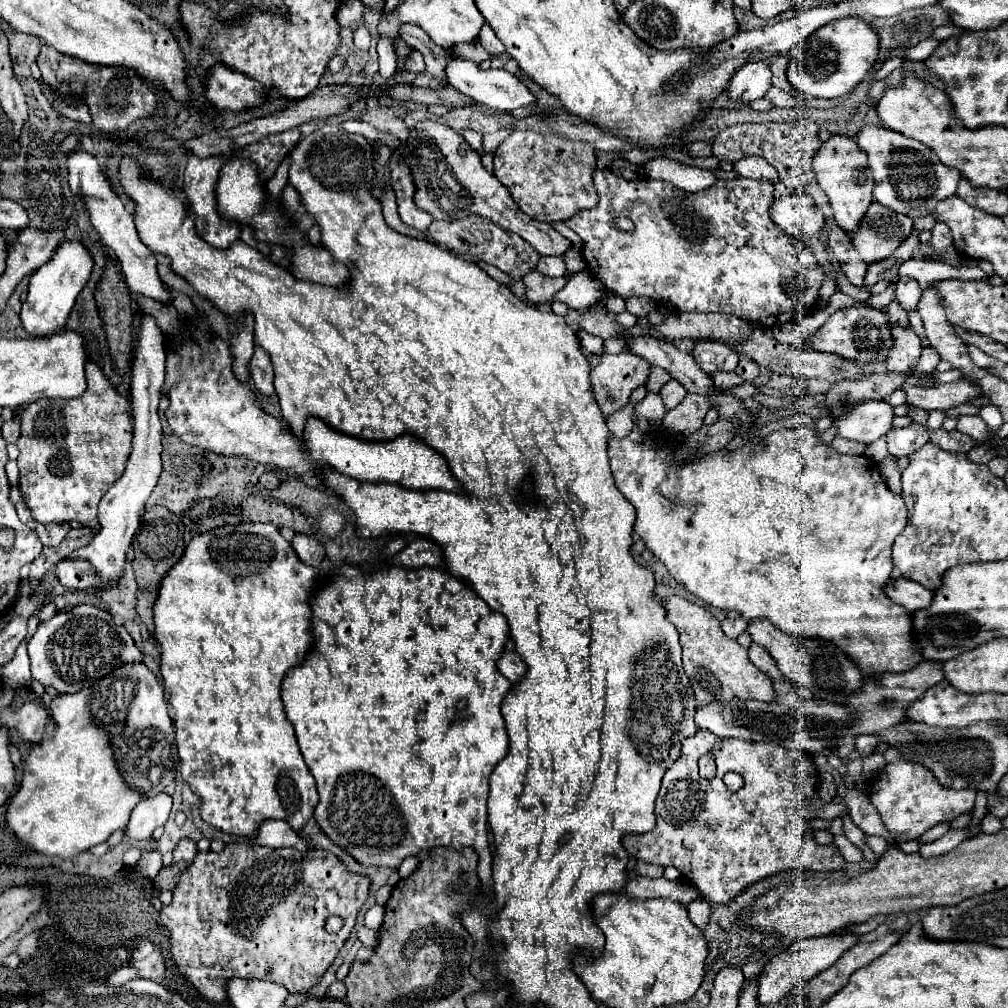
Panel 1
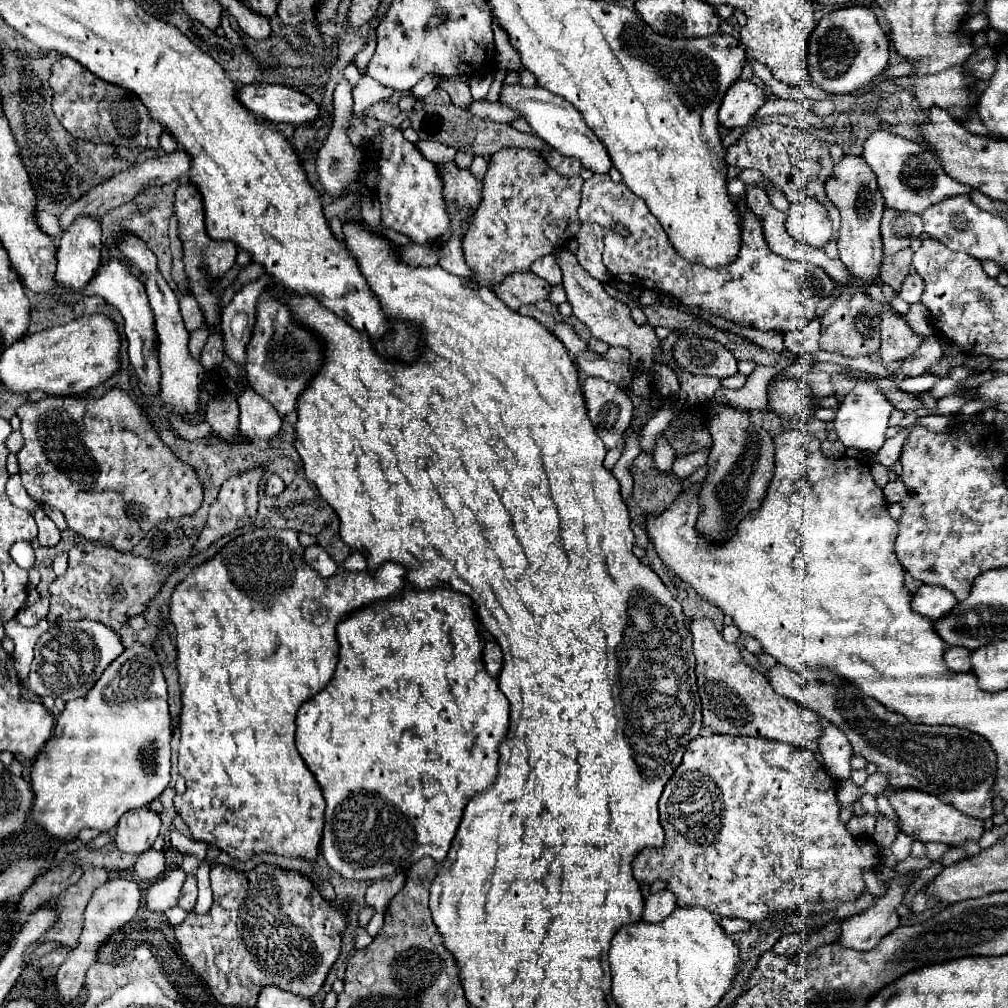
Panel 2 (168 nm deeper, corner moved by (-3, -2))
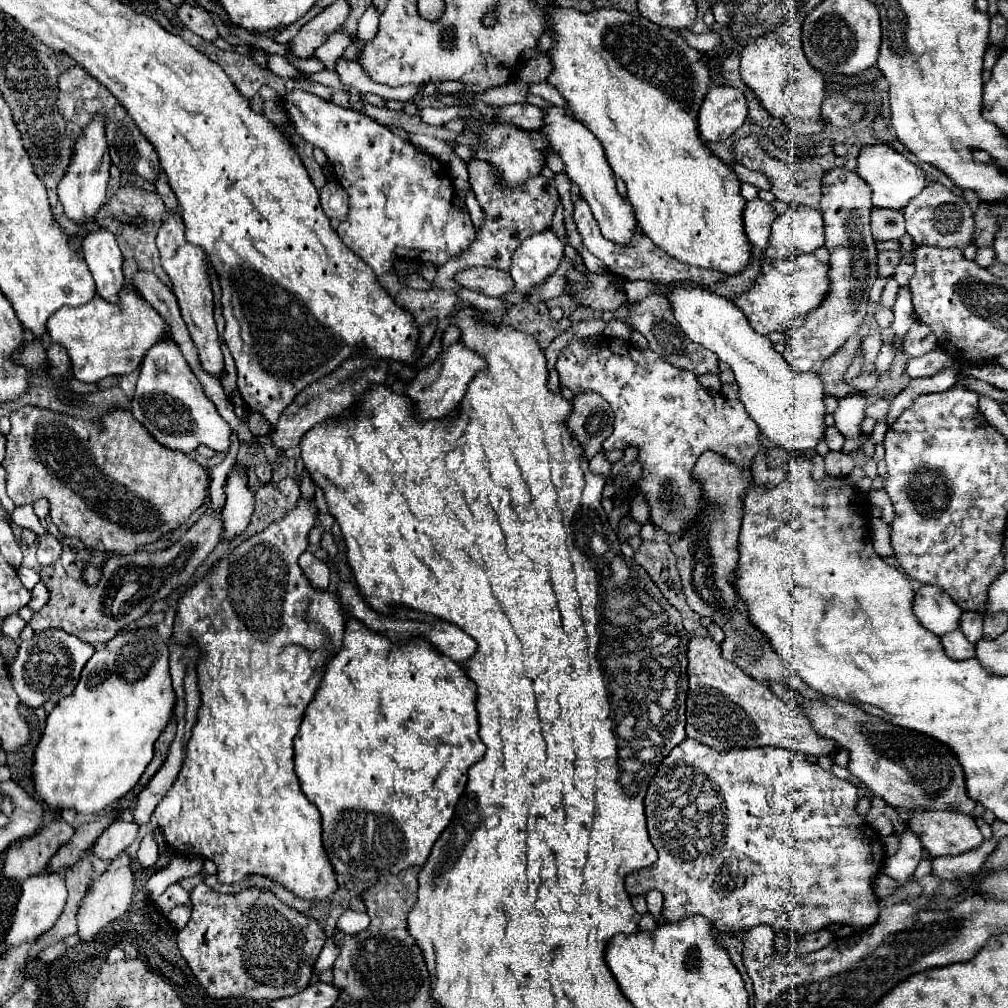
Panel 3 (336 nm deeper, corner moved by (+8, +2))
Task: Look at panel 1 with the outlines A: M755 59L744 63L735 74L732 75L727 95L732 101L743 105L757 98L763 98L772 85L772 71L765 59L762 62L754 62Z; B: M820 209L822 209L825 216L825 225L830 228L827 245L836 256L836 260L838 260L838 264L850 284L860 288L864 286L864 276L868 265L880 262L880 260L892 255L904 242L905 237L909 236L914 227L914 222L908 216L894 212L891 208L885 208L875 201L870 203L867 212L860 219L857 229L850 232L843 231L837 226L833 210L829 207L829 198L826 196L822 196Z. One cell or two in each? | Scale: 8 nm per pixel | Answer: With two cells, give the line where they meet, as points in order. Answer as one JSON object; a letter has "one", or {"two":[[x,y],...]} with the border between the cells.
{"A":"one","B":{"two":[[845,231],[849,243],[867,265]]}}

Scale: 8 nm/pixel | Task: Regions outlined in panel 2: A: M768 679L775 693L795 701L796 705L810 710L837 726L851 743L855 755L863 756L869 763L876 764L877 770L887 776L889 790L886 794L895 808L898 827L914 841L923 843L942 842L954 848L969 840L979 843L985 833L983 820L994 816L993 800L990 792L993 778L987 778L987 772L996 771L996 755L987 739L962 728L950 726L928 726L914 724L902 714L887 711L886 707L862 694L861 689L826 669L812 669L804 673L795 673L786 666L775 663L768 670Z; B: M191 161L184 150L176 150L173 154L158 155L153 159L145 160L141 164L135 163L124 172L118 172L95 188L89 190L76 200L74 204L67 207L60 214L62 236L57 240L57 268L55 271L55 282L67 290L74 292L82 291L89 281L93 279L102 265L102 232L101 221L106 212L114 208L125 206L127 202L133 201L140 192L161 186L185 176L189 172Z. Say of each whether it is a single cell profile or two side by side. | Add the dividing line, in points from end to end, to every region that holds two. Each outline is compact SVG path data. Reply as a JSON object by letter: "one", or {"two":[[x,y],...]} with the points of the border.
{"A":{"two":[[889,789],[921,789],[932,793],[960,812],[982,820]]},"B":{"two":[[99,218],[87,214],[77,215],[70,225],[62,231]]}}

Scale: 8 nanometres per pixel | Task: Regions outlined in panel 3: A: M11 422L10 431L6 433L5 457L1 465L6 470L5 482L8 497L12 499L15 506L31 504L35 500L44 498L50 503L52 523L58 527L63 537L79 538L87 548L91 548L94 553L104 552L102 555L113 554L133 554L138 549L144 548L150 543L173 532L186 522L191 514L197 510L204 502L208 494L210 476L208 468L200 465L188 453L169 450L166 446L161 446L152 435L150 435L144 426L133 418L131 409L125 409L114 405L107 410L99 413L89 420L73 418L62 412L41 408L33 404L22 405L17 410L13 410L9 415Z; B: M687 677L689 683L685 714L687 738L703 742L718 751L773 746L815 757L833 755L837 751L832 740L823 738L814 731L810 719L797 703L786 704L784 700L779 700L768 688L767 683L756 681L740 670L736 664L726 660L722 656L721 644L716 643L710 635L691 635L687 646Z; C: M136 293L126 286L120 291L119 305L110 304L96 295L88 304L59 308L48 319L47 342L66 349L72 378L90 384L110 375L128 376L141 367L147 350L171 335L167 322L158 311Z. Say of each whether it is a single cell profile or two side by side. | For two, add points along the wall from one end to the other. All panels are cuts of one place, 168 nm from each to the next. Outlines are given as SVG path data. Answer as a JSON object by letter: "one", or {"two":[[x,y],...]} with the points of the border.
{"A":"one","B":"one","C":"one"}

